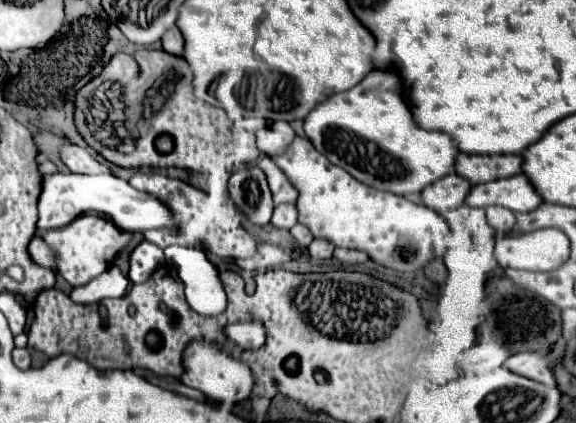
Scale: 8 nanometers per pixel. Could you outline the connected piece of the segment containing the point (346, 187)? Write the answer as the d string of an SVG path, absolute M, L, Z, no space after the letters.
M297 136L283 154L271 156L271 160L283 170L291 186L299 190L295 202L299 212L297 220L307 226L315 238L323 238L335 248L363 250L373 262L395 272L417 272L431 260L443 258L449 226L435 210L355 180L343 168L327 162L307 138Z

